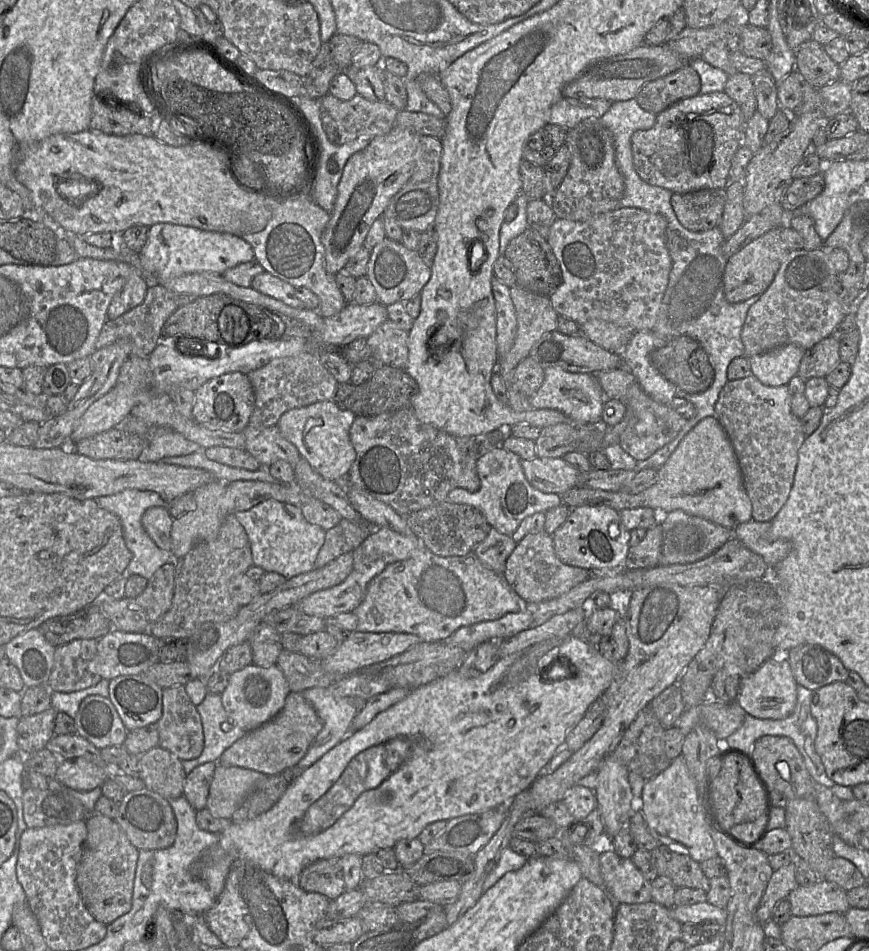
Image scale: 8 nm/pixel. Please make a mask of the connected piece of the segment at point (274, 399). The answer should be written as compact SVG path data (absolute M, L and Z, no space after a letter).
M312 351L275 358L247 375L255 394L255 406L248 425L255 427L277 425L282 414L290 409L332 400L339 385L335 377L322 365L319 355Z

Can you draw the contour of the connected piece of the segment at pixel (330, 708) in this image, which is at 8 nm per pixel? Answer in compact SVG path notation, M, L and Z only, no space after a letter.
M327 687L308 688L300 693L313 705L323 724L315 741L296 764L306 769L344 739L357 712L352 697L336 696Z

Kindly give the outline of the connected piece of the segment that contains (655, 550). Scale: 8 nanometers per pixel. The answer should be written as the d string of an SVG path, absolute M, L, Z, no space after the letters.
M657 523L646 530L645 537L638 544L629 547L623 569L652 568L659 565L663 543L662 527Z

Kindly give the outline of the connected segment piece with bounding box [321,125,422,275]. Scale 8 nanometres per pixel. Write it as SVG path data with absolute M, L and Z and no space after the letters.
M395 125L389 133L374 137L366 148L348 159L334 208L321 236L325 267L330 274L341 272L349 258L364 246L373 222L383 216L391 198L412 176L419 158L421 136L411 129Z

